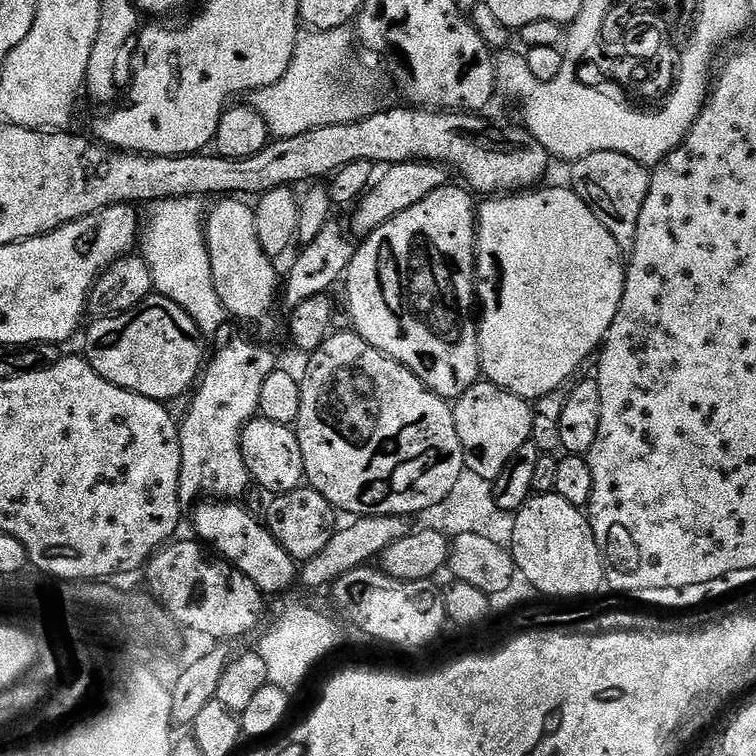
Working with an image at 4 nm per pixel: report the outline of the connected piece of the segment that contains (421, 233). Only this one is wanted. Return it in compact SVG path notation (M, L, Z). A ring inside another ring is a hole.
M450 182L446 187L434 190L434 194L422 198L422 202L418 202L418 206L410 206L410 210L402 210L402 214L398 214L390 222L386 222L381 228L374 230L357 247L354 258L348 264L346 273L346 301L348 300L346 309L349 315L352 316L351 327L363 340L370 342L370 346L386 353L390 358L397 360L398 363L405 364L428 389L449 402L459 400L462 394L466 394L466 390L470 390L470 386L481 383L482 380L480 371L480 329L478 327L478 316L474 311L478 304L476 295L476 218L478 208L475 203L472 205L471 194L473 195L473 193L467 187L465 188L455 188L455 183Z

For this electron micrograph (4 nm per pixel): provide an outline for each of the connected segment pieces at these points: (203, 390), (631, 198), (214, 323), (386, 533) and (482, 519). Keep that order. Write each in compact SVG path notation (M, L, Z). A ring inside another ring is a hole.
M236 340L226 345L213 360L211 357L207 361L198 387L191 393L192 405L178 424L182 454L181 501L240 498L248 487L253 487L254 481L242 454L242 434L244 425L257 419L262 385L277 367L276 356L266 345L251 344L248 340Z
M599 152L575 161L571 165L572 181L570 187L579 194L582 202L610 230L614 242L618 242L621 253L631 253L638 234L638 218L642 215L642 206L646 202L650 172L645 165L626 158L626 154L617 152Z
M195 196L153 203L142 232L142 255L150 266L153 289L178 302L178 306L198 322L201 332L211 334L223 326L229 314L222 306L222 298L218 298L218 290L214 290L210 254L204 237L206 208L200 204L203 203Z
M361 516L351 522L353 524L348 524L345 528L337 527L321 554L301 565L298 574L301 585L308 588L326 588L338 578L342 578L342 574L371 565L375 556L376 559L383 557L387 548L394 546L394 542L410 534L410 520L407 516Z
M465 469L443 502L437 504L436 507L427 507L426 510L416 514L414 530L418 533L434 530L450 536L458 533L482 533L494 542L507 545L513 538L514 520L513 513L498 508L493 483L480 477L474 471Z

